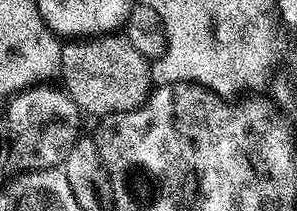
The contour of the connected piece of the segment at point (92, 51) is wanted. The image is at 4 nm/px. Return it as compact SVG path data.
M125 36L70 40L60 56L60 82L83 115L95 114L101 120L116 112L139 110L145 104L152 93L152 62L136 52Z

